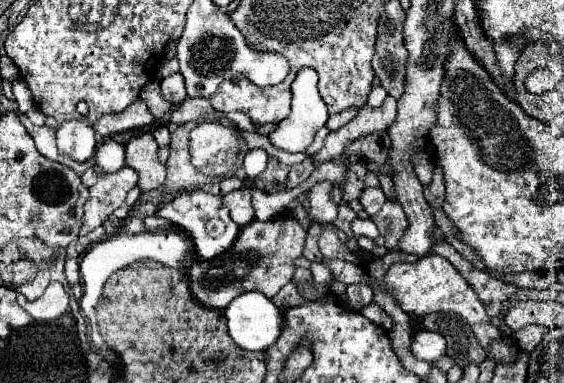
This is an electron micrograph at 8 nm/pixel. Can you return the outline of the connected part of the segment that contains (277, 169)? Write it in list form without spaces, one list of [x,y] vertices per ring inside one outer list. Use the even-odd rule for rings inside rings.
[[[269,157],[265,171],[259,173],[259,175],[253,179],[253,185],[255,185],[257,189],[261,189],[261,191],[267,191],[267,193],[281,191],[281,189],[285,187],[285,181],[287,181],[289,171],[291,171],[289,165],[283,165],[279,159]]]

